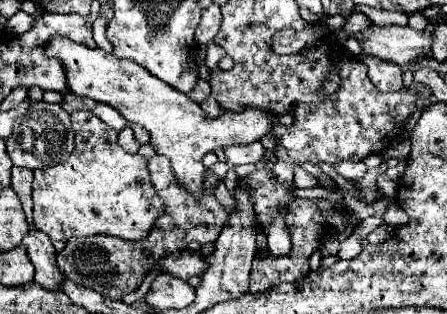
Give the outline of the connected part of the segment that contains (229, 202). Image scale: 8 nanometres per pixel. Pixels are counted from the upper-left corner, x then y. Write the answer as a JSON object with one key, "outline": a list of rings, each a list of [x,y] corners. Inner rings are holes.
{"outline":[[[223,180],[219,182],[219,186],[217,186],[217,190],[215,190],[215,196],[217,196],[217,200],[223,204],[223,208],[225,208],[227,212],[231,212],[231,210],[235,208],[235,198],[227,192],[227,188],[225,188]]]}

